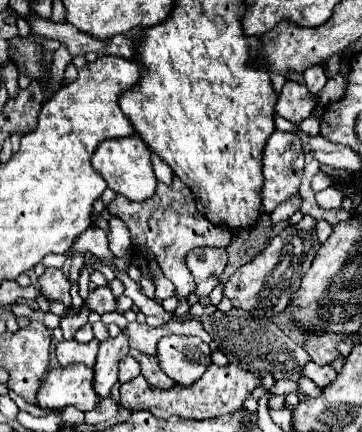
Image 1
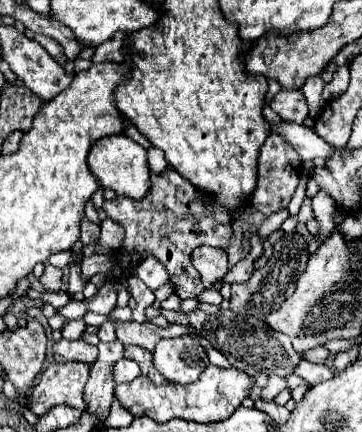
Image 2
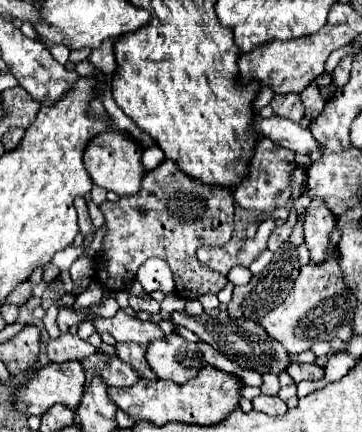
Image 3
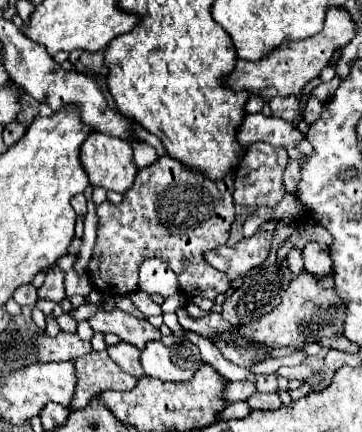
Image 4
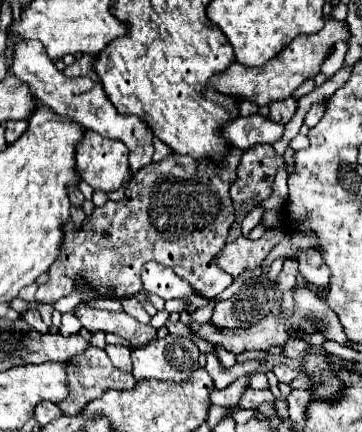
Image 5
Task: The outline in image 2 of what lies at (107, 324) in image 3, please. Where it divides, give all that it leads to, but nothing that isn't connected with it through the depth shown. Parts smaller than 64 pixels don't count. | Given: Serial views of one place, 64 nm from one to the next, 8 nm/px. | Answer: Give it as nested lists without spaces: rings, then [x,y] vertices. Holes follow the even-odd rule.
[[[114,320],[114,328],[116,328],[116,338],[122,344],[136,344],[136,346],[142,346],[150,352],[156,346],[156,342],[162,338],[174,338],[190,333],[202,337],[193,327],[179,324],[170,324],[166,329],[162,329],[148,321],[138,323],[134,320],[130,320],[130,322]]]

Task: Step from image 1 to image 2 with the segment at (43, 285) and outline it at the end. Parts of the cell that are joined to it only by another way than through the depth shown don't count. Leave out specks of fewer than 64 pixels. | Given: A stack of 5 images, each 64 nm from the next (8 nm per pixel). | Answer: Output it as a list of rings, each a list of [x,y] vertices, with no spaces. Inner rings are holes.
[[[46,264],[46,270],[44,270],[40,282],[44,284],[46,290],[50,290],[50,292],[58,292],[58,288],[60,288],[60,278],[62,278],[62,270],[56,268],[56,266]]]

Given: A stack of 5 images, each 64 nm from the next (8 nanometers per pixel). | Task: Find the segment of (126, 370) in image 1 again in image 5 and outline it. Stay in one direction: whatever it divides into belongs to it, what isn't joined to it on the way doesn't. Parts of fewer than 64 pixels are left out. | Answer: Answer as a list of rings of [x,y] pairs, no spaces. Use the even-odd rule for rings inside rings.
[[[88,346],[80,356],[74,356],[72,360],[66,362],[66,368],[68,368],[68,400],[62,400],[60,404],[56,404],[64,416],[76,416],[82,412],[82,408],[102,396],[102,392],[114,388],[114,390],[130,390],[134,388],[136,380],[130,372],[120,372],[118,368],[112,366],[112,362],[108,360],[106,352],[100,350],[100,348],[94,348],[94,346]]]

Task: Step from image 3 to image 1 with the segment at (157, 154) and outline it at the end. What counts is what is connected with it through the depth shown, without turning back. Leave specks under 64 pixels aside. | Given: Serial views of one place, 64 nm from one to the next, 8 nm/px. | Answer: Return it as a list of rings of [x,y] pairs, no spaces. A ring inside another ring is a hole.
[[[152,152],[152,170],[154,170],[154,176],[160,180],[160,182],[166,182],[166,184],[170,184],[172,182],[172,176],[174,176],[174,172],[172,172],[172,168],[168,166],[168,164],[164,164],[164,160],[160,160],[160,156],[156,156],[154,152]]]

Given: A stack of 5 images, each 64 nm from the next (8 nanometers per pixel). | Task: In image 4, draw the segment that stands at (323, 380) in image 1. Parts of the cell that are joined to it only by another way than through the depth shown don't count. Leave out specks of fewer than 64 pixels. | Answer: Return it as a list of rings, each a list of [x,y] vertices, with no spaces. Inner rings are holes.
[[[298,364],[298,366],[284,366],[276,374],[278,376],[284,376],[288,380],[302,380],[304,382],[310,376],[314,376],[314,370],[310,366],[306,366],[306,364]]]

